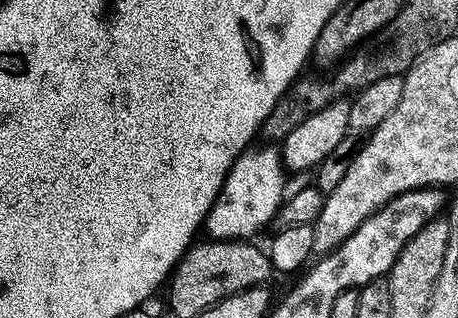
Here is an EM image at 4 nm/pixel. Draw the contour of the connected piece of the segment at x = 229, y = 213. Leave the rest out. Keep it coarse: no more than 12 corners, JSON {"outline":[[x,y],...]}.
{"outline":[[282,153],[239,155],[207,214],[214,241],[252,239],[274,221]]}

